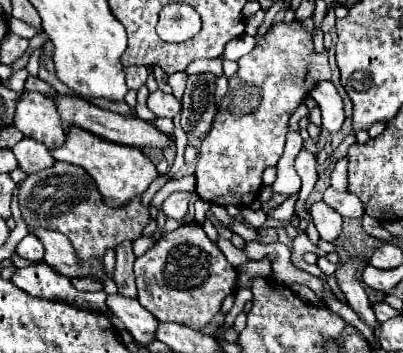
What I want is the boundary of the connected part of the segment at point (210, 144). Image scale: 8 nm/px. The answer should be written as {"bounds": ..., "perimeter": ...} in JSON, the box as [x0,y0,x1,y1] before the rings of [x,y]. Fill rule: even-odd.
{"bounds":[195,21,331,207],"perimeter":[[[299,21],[273,23],[267,29],[265,37],[259,39],[257,45],[253,47],[253,51],[247,53],[245,57],[241,57],[237,61],[237,65],[239,65],[239,69],[233,77],[229,77],[229,91],[223,97],[223,101],[215,113],[211,131],[207,133],[201,149],[199,149],[197,171],[195,171],[197,195],[201,199],[205,199],[207,203],[215,203],[215,205],[223,205],[223,207],[225,205],[245,207],[259,195],[259,189],[263,187],[261,175],[263,175],[265,167],[277,165],[277,161],[283,155],[289,117],[295,113],[295,109],[301,105],[301,101],[311,93],[311,89],[317,83],[331,79],[327,51],[323,51],[323,53],[313,51],[311,33]]]}

